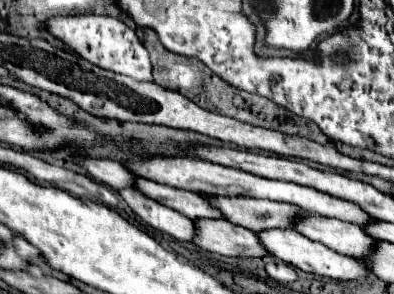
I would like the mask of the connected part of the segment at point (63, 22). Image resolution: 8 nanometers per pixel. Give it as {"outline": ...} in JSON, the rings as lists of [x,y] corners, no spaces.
{"outline":[[[57,16],[47,22],[47,30],[71,46],[81,58],[137,80],[151,80],[151,62],[137,34],[121,20],[109,16]]]}

